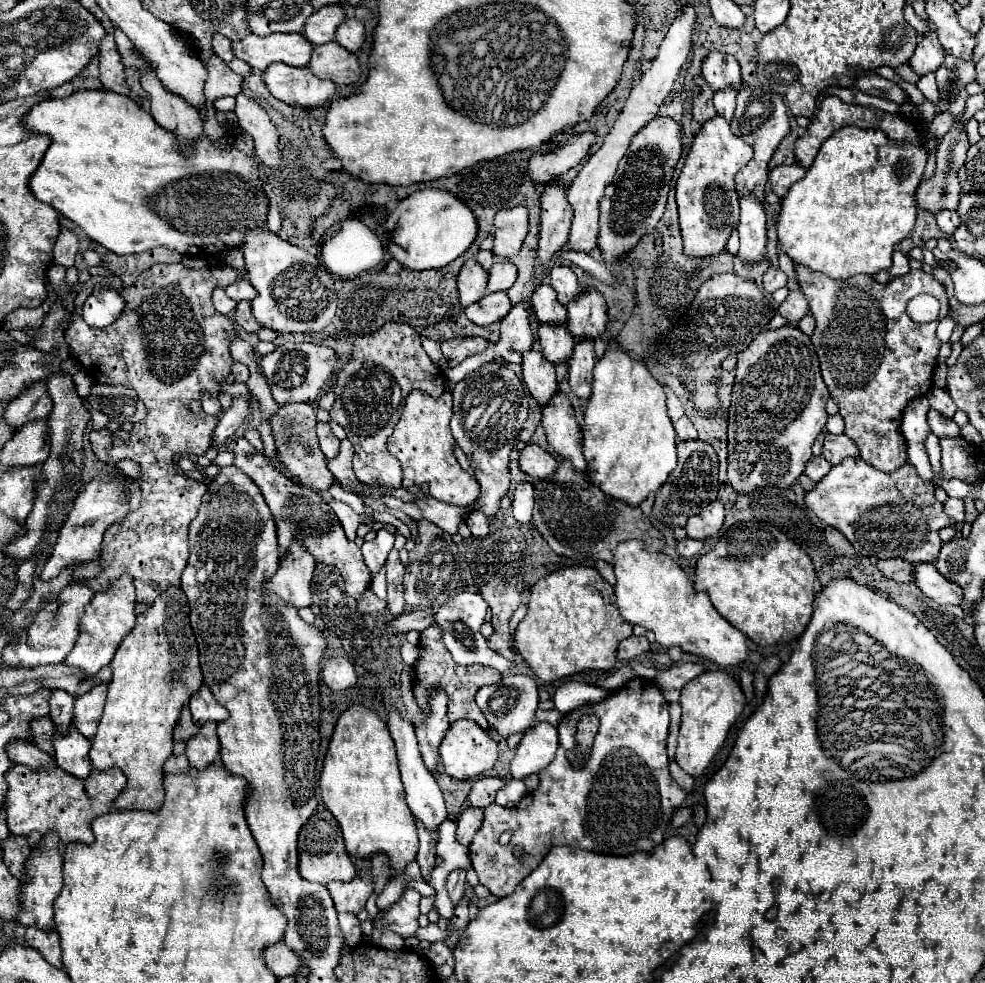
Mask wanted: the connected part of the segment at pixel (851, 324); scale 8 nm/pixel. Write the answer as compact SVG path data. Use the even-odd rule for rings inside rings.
M795 265L795 269L801 291L809 301L811 315L817 321L811 341L819 355L821 373L829 387L829 393L839 405L839 415L845 419L845 435L855 441L859 457L863 461L877 467L879 471L891 473L909 461L907 443L901 431L901 415L911 399L927 395L929 387L933 387L931 379L941 345L941 341L935 335L935 329L949 311L945 287L923 269L909 271L907 275L897 277L887 285L877 283L871 275L855 275L845 281L833 281L821 273L811 273L807 267L801 265ZM919 293L933 293L941 303L939 319L935 319L933 323L913 323L905 313L907 301Z

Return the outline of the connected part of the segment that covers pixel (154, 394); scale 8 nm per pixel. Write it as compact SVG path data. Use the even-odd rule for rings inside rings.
M161 263L141 273L129 289L121 289L117 275L93 275L77 293L75 317L65 331L71 355L81 361L83 371L95 383L131 387L147 407L147 417L133 425L129 439L121 445L114 445L114 435L106 428L92 430L89 434L91 449L99 461L117 463L119 459L129 457L141 467L141 505L129 513L125 521L113 524L105 531L101 573L87 581L93 591L105 591L119 575L129 573L135 579L137 603L149 607L159 591L181 585L181 573L189 557L189 523L197 515L207 485L177 471L179 467L173 457L201 457L211 447L209 441L213 441L217 417L207 415L201 409L199 395L203 391L219 393L217 381L225 381L231 373L233 359L229 345L237 337L231 319L213 311L211 293L215 287L227 287L246 275L246 269L236 270L229 265L189 269L183 263ZM95 285L119 289L127 303L121 315L103 329L87 327L79 313Z

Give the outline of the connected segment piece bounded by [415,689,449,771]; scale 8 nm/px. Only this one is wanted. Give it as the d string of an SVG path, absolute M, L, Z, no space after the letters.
M435 689L433 697L429 697L429 713L425 715L427 719L421 725L415 725L415 733L419 739L419 749L421 749L425 767L429 771L435 771L439 761L439 747L445 737L445 731L449 729L447 697L441 689Z

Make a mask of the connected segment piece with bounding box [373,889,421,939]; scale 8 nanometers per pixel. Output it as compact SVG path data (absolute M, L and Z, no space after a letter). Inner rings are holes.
M408 889L403 893L403 897L399 901L395 901L391 907L383 909L381 919L377 919L373 923L373 927L377 931L389 929L399 933L403 939L407 939L409 935L413 935L419 929L419 919L421 895L413 889Z

